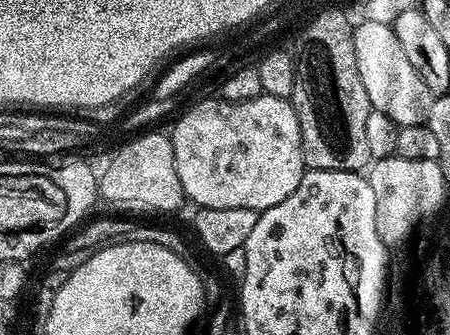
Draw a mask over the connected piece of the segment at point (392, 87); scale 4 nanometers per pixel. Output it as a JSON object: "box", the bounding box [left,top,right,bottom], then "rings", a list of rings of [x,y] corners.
{"box":[353,18,433,127],"rings":[[[364,18],[362,22],[354,24],[353,49],[357,53],[357,73],[361,73],[361,85],[365,85],[372,111],[385,113],[385,117],[398,127],[424,122],[433,97],[425,81],[421,81],[421,76],[417,74],[417,69],[413,69],[405,58],[394,26],[369,18]]]}

